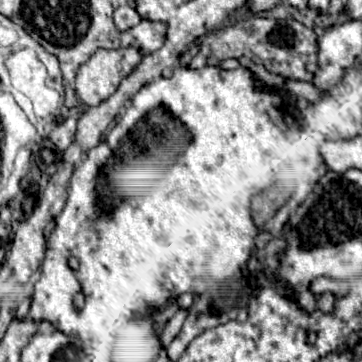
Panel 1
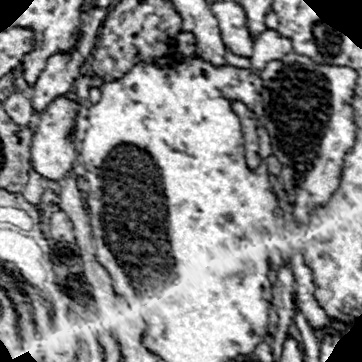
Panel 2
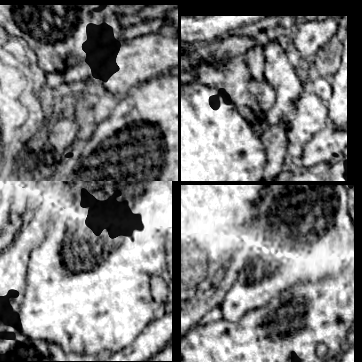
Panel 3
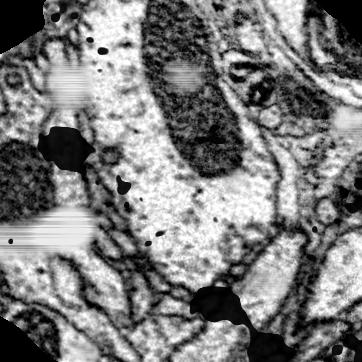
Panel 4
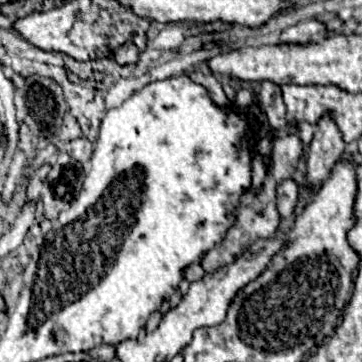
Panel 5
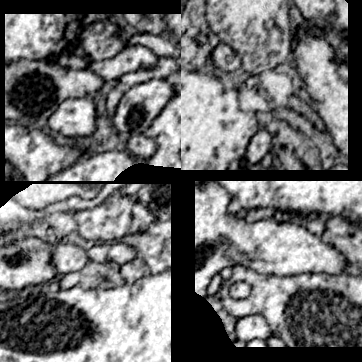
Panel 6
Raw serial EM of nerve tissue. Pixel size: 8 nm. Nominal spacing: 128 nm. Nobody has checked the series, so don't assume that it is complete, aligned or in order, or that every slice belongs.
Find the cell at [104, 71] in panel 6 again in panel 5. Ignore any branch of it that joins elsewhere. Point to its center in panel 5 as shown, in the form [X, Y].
[305, 103]

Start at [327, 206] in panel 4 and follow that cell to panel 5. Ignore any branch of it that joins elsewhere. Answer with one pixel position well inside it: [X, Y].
[129, 55]

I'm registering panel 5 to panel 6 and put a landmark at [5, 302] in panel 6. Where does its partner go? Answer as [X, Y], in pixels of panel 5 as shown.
[34, 278]

